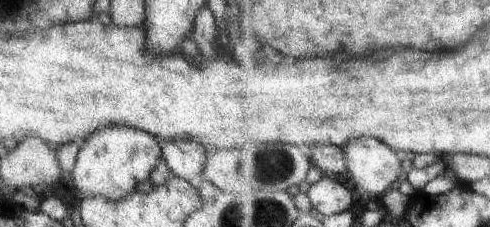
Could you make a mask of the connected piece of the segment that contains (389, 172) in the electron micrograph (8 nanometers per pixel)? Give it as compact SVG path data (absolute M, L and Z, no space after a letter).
M354 138L344 149L352 186L375 199L389 192L404 170L394 148L378 138Z

